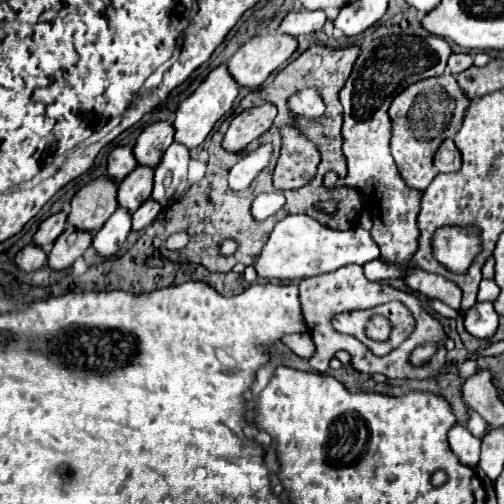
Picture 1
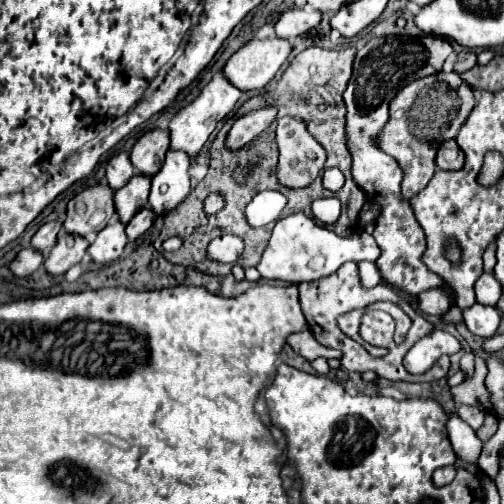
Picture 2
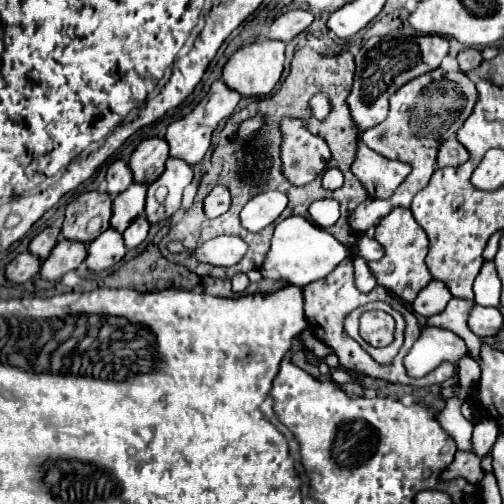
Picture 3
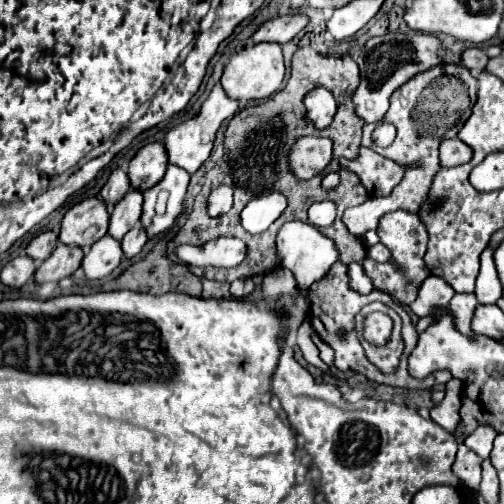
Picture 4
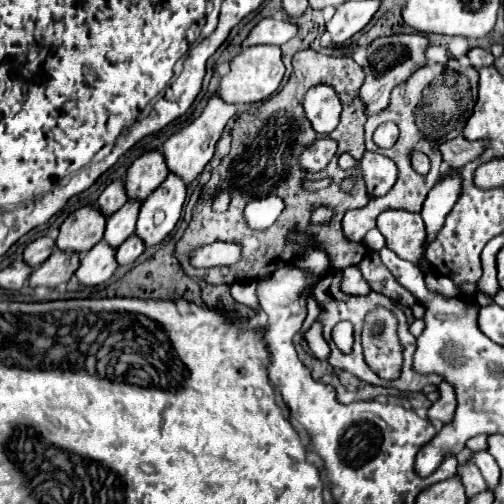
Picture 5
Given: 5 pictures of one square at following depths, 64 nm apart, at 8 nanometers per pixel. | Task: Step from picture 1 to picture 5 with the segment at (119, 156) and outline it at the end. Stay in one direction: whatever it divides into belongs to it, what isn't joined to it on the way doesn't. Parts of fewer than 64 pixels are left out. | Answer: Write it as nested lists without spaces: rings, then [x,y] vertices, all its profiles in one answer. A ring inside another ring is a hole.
[[[114,180],[110,186],[104,188],[104,192],[98,198],[98,206],[102,210],[104,216],[110,216],[112,212],[116,212],[124,202],[126,202],[126,188],[124,188],[124,180]]]

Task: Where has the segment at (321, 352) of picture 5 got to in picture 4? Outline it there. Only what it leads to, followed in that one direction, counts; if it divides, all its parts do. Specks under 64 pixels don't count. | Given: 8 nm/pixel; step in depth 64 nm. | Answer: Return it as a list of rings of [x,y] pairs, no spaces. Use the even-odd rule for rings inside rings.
[[[312,334],[312,342],[318,346],[318,350],[320,350],[320,358],[324,360],[324,364],[332,366],[332,364],[334,364],[334,352],[332,352],[332,348],[328,348],[328,344],[322,342],[318,334]]]

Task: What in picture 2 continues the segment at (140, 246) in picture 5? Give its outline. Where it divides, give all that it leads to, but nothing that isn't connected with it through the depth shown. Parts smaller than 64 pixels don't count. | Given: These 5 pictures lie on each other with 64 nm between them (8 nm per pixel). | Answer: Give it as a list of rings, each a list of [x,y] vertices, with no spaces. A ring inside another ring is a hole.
[[[142,208],[140,212],[136,212],[136,216],[128,222],[128,226],[126,226],[126,236],[130,238],[130,240],[138,240],[144,232],[148,232],[148,228],[154,224],[154,218],[156,218],[156,214],[152,212],[152,208]]]

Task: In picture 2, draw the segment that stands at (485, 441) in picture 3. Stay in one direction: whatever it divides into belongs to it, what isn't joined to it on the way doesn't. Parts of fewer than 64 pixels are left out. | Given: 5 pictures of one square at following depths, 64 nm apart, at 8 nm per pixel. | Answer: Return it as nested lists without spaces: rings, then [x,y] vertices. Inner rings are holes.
[[[486,416],[482,428],[480,428],[476,434],[478,434],[478,438],[484,442],[484,440],[488,440],[488,436],[492,436],[492,434],[496,432],[496,428],[498,428],[498,418],[494,418],[494,416]]]

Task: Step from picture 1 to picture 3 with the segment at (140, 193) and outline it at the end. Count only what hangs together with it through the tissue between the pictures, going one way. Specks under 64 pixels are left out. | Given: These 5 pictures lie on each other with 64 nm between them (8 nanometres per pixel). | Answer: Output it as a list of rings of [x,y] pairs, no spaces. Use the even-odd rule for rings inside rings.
[[[130,184],[124,192],[120,192],[114,198],[112,204],[112,228],[118,232],[124,232],[128,224],[144,212],[144,196],[146,196],[146,184]]]

